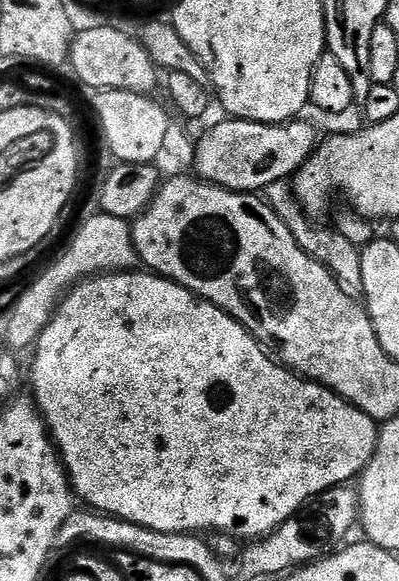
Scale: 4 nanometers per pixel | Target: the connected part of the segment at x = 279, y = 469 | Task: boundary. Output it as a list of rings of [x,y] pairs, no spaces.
[[[128,270],[128,271],[110,271],[108,274],[91,275],[73,284],[72,287],[64,293],[63,299],[57,304],[55,315],[52,320],[41,331],[33,353],[33,396],[35,407],[41,413],[41,418],[45,422],[45,427],[61,457],[61,462],[65,466],[65,475],[69,477],[70,485],[78,497],[86,500],[90,509],[96,510],[101,514],[116,516],[119,520],[135,522],[139,526],[147,526],[151,530],[163,530],[164,532],[191,532],[194,534],[209,534],[212,532],[222,532],[237,537],[241,542],[252,542],[261,539],[262,536],[270,536],[283,522],[287,522],[295,513],[301,511],[312,501],[314,496],[323,494],[328,488],[348,485],[356,481],[365,467],[369,464],[370,458],[377,449],[377,433],[379,431],[378,421],[372,420],[363,410],[359,410],[351,402],[347,402],[338,392],[332,392],[330,388],[325,388],[322,384],[315,383],[314,380],[306,380],[304,376],[298,376],[297,373],[289,368],[284,368],[278,364],[266,349],[261,347],[261,343],[251,335],[245,327],[231,314],[227,314],[219,306],[215,306],[210,300],[203,299],[199,294],[187,290],[182,284],[177,284],[174,280],[169,280],[165,276],[156,275],[148,270]]]

